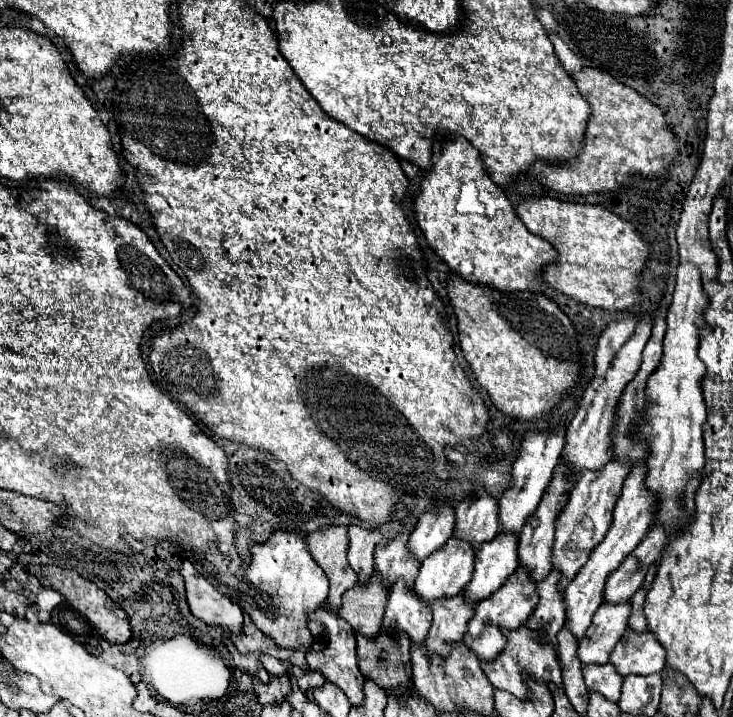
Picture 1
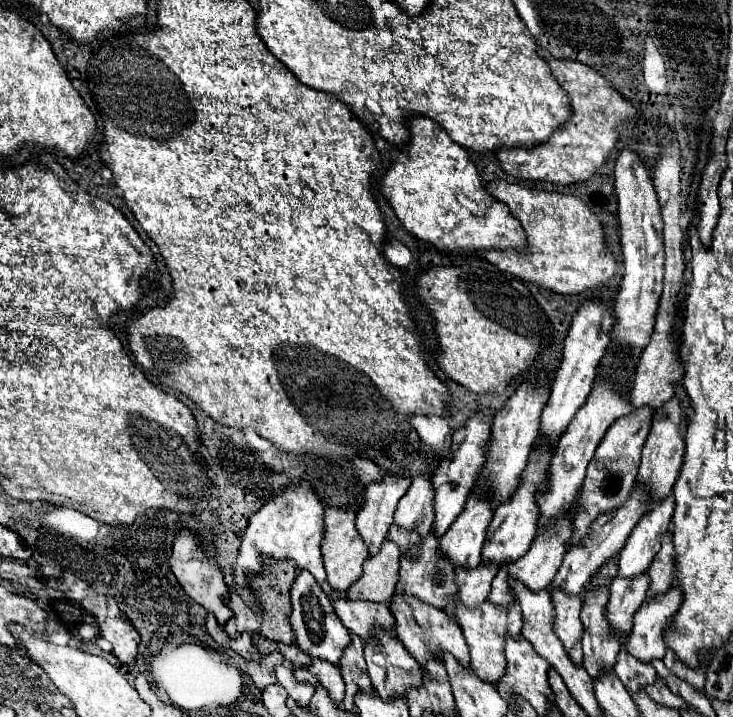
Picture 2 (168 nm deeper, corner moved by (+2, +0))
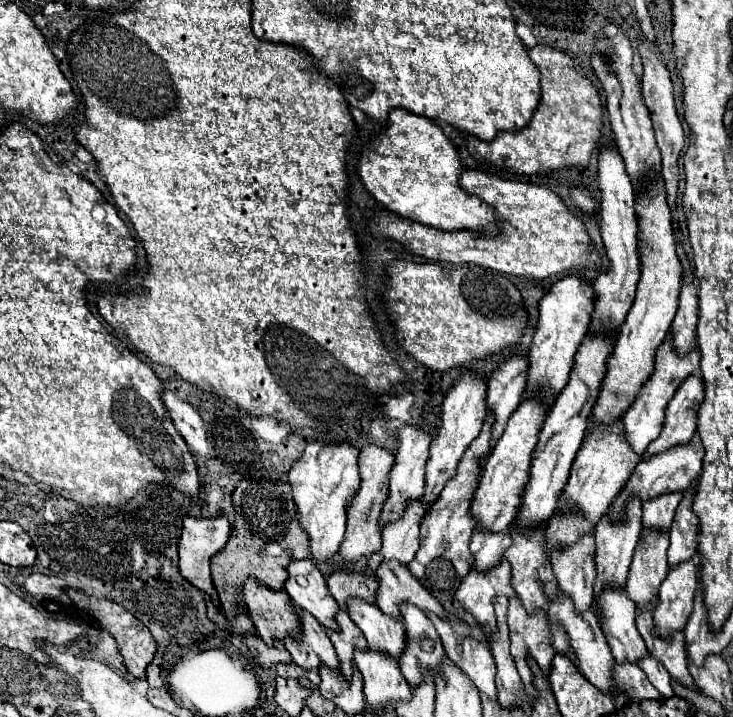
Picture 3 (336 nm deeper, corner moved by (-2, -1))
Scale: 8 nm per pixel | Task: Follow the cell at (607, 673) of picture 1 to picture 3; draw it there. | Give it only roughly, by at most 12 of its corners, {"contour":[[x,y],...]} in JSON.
{"contour":[[631,500],[627,524],[595,526],[595,596],[625,586],[639,542],[641,504]]}

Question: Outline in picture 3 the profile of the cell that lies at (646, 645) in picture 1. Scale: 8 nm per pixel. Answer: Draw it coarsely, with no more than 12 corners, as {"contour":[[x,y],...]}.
{"contour":[[697,566],[671,568],[653,612],[655,632],[685,628],[693,612]]}

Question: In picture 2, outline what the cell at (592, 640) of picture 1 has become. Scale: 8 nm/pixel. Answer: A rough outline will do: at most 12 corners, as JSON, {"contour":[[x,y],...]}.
{"contour":[[647,575],[609,583],[605,617],[615,637],[631,631]]}

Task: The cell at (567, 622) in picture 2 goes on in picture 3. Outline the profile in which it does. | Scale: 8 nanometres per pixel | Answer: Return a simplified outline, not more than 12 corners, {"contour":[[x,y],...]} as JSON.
{"contour":[[595,536],[551,556],[577,612],[591,608]]}

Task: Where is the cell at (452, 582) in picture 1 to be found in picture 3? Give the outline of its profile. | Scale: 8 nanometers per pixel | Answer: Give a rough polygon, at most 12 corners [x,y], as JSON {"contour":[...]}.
{"contour":[[523,398],[483,466],[479,528],[515,518],[547,408]]}

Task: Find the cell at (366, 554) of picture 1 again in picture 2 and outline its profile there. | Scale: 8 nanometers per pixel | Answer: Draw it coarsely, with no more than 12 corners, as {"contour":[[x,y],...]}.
{"contour":[[411,479],[369,483],[355,527],[377,555]]}

